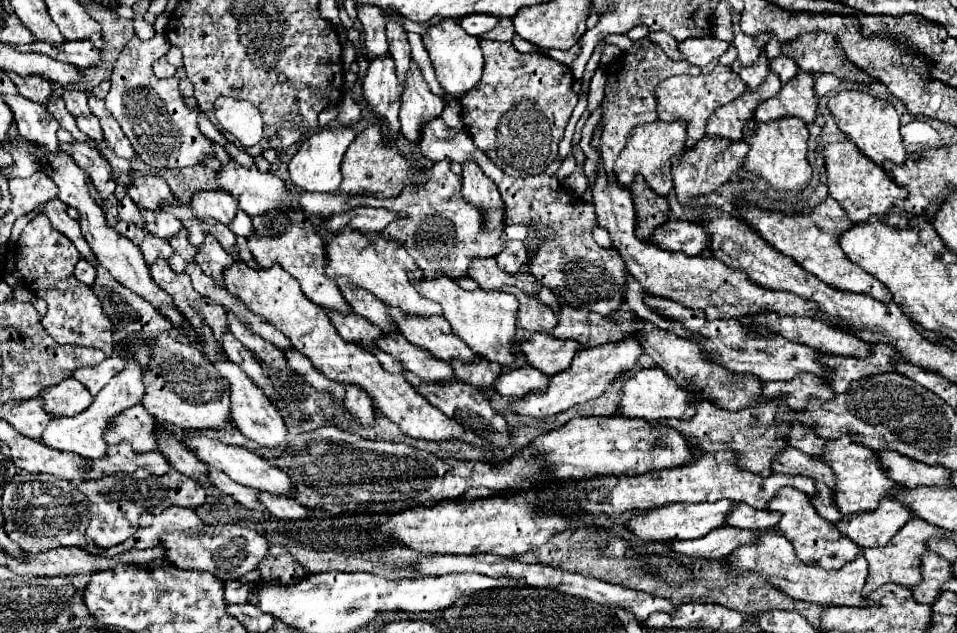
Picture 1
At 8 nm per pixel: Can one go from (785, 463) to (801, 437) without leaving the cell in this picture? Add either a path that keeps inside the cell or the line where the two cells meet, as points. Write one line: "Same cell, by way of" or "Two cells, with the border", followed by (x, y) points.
Two cells, with the border (790, 446), (799, 449), (799, 451), (803, 451), (803, 453), (807, 453), (807, 455), (820, 456)

